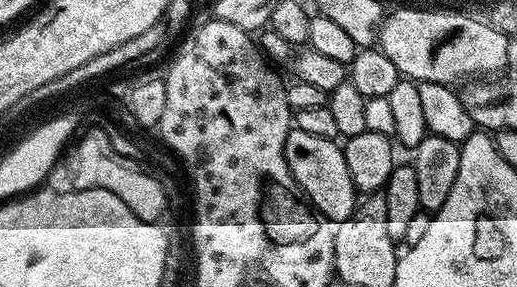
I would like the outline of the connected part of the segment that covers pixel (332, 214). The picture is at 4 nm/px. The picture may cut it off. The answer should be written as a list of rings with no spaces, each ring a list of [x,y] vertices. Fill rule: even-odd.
[[[293,126],[286,134],[284,157],[288,163],[288,171],[317,212],[333,222],[352,216],[357,207],[358,193],[350,178],[350,169],[346,166],[343,147],[336,140],[317,138],[316,135],[306,134],[306,130],[298,130]]]

